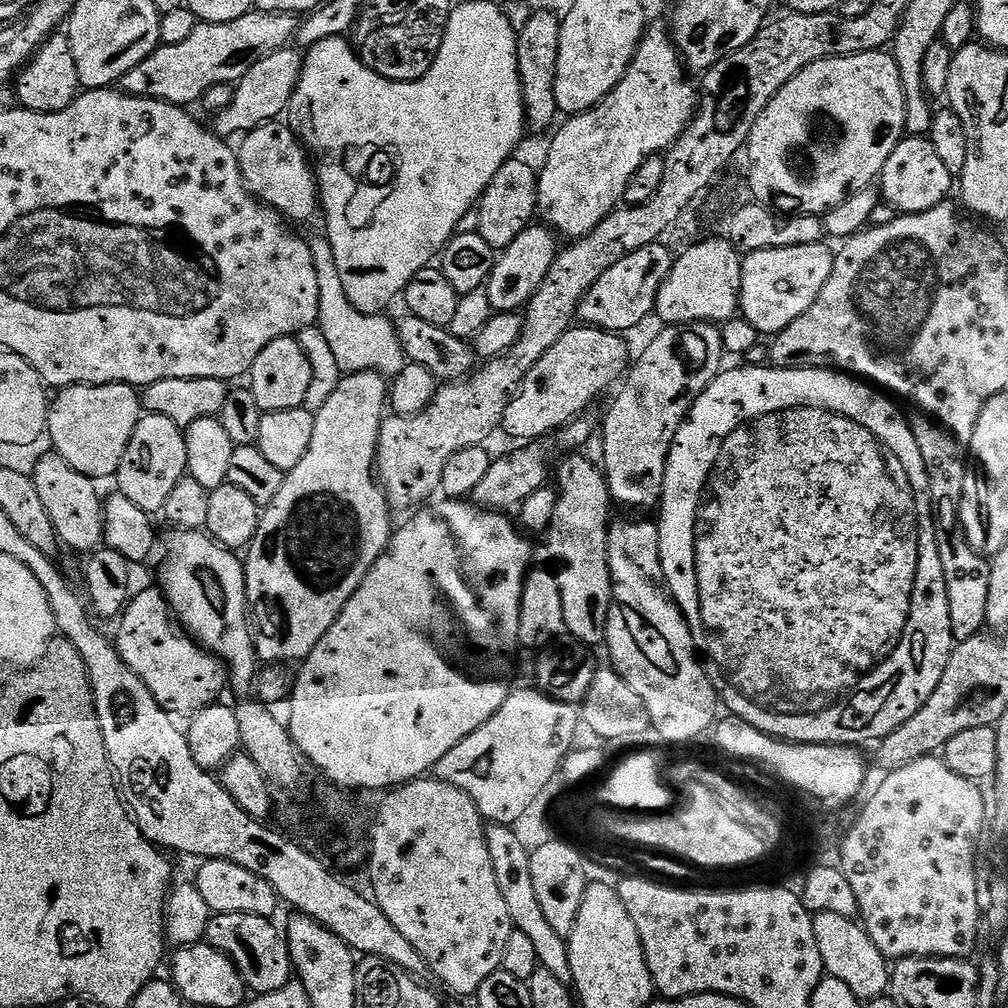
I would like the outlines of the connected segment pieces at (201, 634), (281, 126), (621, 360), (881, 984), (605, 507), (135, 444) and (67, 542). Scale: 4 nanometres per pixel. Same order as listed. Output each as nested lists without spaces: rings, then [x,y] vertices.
[[[207,531],[171,533],[168,553],[160,564],[158,587],[168,599],[172,615],[197,644],[223,660],[230,677],[230,688],[249,695],[256,681],[258,661],[252,641],[252,625],[244,566],[233,549],[213,540]]]
[[[271,122],[247,133],[239,141],[240,169],[248,191],[267,207],[276,209],[285,221],[308,220],[318,212],[316,173],[296,133],[284,122]]]
[[[569,328],[558,342],[554,342],[554,346],[550,346],[550,350],[546,350],[546,354],[542,354],[542,358],[538,358],[538,362],[534,362],[530,374],[526,374],[518,394],[510,406],[506,406],[502,432],[513,436],[516,442],[540,442],[543,436],[552,431],[553,435],[571,420],[585,415],[588,407],[625,375],[630,356],[628,360],[624,340],[623,335],[604,332],[601,328]]]
[[[817,912],[813,915],[812,925],[814,942],[818,942],[827,975],[838,978],[838,982],[846,982],[861,1002],[883,997],[888,992],[889,961],[880,953],[878,946],[870,942],[870,934],[866,934],[863,924],[853,918],[842,918],[842,914]]]
[[[568,454],[560,464],[560,497],[554,506],[554,518],[550,522],[546,539],[548,552],[552,555],[554,571],[558,578],[558,590],[562,590],[562,618],[567,635],[589,646],[603,645],[608,634],[608,615],[612,605],[612,579],[608,561],[608,529],[613,519],[614,501],[608,492],[608,481],[599,467],[596,468],[584,454]]]
[[[144,414],[130,438],[130,446],[126,446],[126,454],[122,454],[122,466],[118,466],[114,483],[122,495],[130,498],[134,506],[138,506],[138,510],[160,514],[163,513],[166,498],[174,490],[175,483],[187,471],[184,429],[170,422],[170,418]]]
[[[48,450],[30,468],[30,475],[42,506],[46,506],[46,514],[50,514],[50,522],[54,522],[54,530],[61,545],[83,554],[91,554],[101,547],[104,538],[104,500],[96,489],[99,488],[97,481],[91,480],[86,474],[78,474],[74,466],[70,466],[52,450]]]

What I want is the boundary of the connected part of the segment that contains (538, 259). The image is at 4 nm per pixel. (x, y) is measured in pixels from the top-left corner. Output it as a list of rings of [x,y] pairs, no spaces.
[[[533,226],[522,230],[522,234],[518,234],[518,238],[514,238],[514,242],[510,242],[510,246],[497,255],[496,265],[486,285],[493,313],[520,312],[527,305],[538,286],[542,286],[548,277],[550,266],[556,261],[556,240],[557,233],[551,228]]]

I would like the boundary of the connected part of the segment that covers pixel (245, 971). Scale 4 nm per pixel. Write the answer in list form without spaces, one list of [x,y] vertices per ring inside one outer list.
[[[215,913],[204,937],[205,943],[231,959],[247,989],[256,996],[285,988],[294,976],[287,939],[272,923],[267,916]]]

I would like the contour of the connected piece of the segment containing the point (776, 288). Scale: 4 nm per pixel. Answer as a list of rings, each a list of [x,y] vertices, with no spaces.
[[[821,242],[810,246],[771,248],[770,250],[750,252],[743,257],[740,312],[742,319],[750,322],[750,326],[754,326],[754,330],[758,330],[761,337],[775,337],[776,333],[786,330],[786,326],[790,326],[790,322],[802,318],[802,314],[806,314],[806,310],[810,310],[810,306],[814,306],[822,286],[826,286],[826,282],[832,273],[834,252],[833,249],[828,249],[826,245],[827,243]]]

